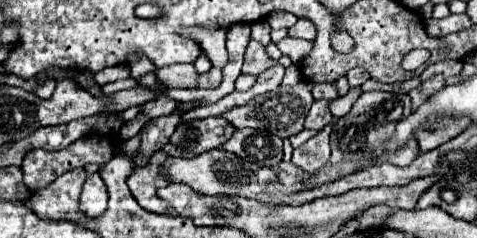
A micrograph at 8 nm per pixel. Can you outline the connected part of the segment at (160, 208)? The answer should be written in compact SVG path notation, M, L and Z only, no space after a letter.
M156 153L148 165L142 169L136 169L127 179L127 185L133 197L152 213L168 213L170 205L162 201L156 191L164 185L168 185L168 179L162 175L162 165L168 159L168 153Z

